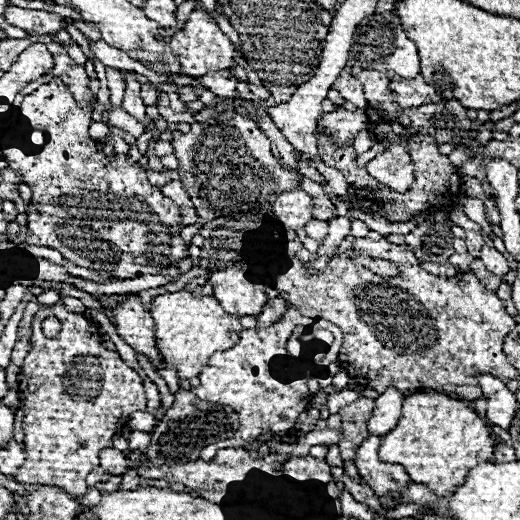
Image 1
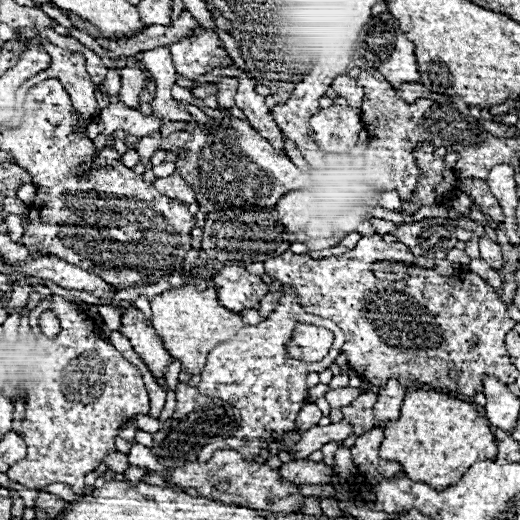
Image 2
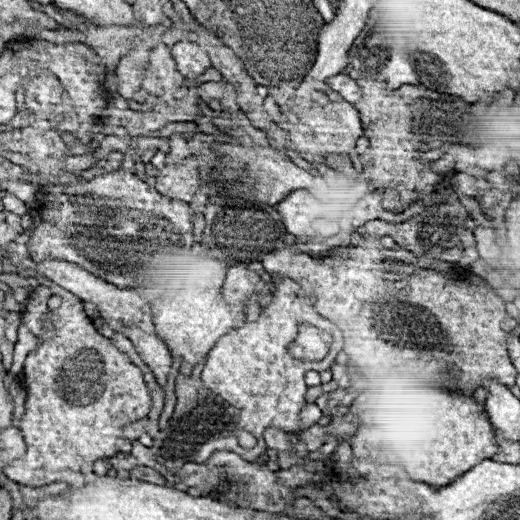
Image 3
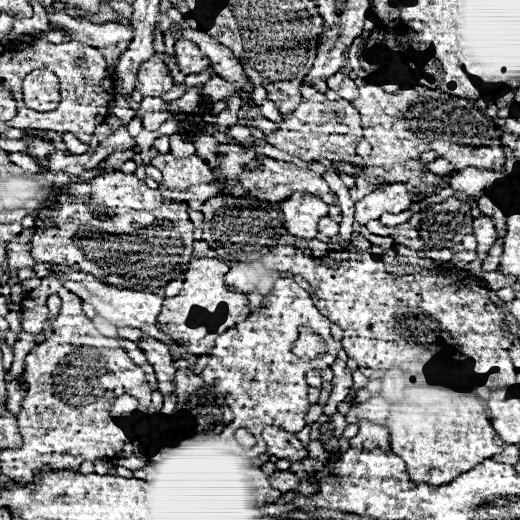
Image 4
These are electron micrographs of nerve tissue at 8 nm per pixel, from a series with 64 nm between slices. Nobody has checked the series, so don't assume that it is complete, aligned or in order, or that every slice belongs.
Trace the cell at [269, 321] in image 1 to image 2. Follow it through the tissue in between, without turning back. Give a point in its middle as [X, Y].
[269, 304]

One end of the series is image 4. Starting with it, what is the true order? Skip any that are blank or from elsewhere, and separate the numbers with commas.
4, 3, 2, 1

